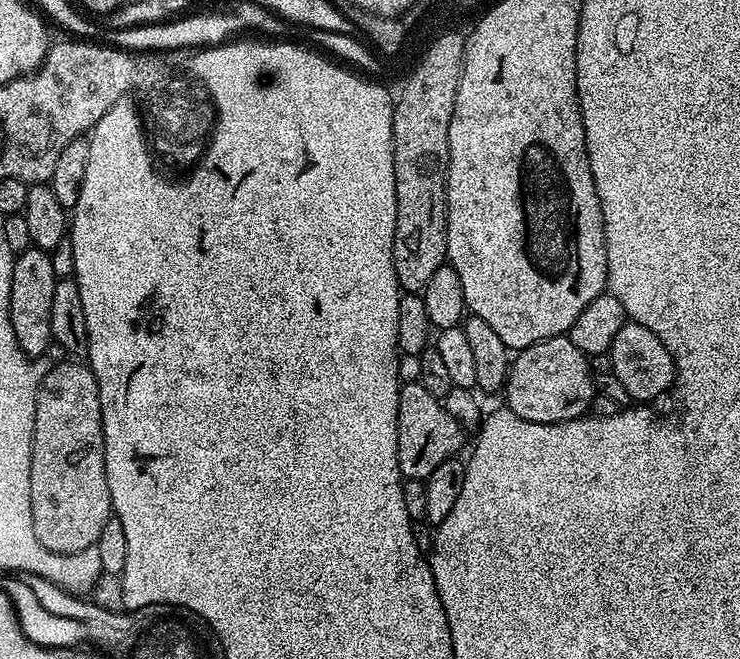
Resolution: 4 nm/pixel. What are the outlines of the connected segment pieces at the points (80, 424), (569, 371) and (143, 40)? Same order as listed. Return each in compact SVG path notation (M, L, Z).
M53 363L40 382L40 393L36 395L30 458L30 514L34 522L34 534L38 534L42 546L46 546L46 550L62 554L74 554L93 547L98 534L102 534L102 526L113 519L110 486L106 486L104 431L98 382L87 363Z
M567 335L546 338L534 346L519 349L511 361L502 389L502 396L508 399L505 400L506 407L518 414L518 418L535 424L577 420L591 409L597 395L594 368L588 364L591 364L589 357L578 350Z
M256 2L240 4L237 8L230 9L229 12L200 12L197 16L186 17L185 20L176 19L172 18L167 22L142 23L133 28L112 30L108 32L109 36L106 37L106 40L111 47L136 53L142 51L143 48L158 50L164 44L183 46L183 44L200 44L200 40L220 40L220 36L232 32L232 28L237 28L240 33L244 34L248 32L248 28L257 28L260 32L276 32L282 25L279 16L261 8Z

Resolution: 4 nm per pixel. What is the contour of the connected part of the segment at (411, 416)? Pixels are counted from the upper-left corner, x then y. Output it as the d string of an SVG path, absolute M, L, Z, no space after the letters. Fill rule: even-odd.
M408 382L401 383L400 386L400 397L398 398L398 466L400 467L400 475L404 480L423 480L427 481L430 474L434 474L434 470L438 470L438 466L442 466L442 462L453 459L457 455L456 452L460 448L460 443L464 440L466 435L465 429L462 425L457 422L454 418L450 418L450 414L444 408L443 403L434 394L430 394L430 390L426 390L419 382Z

